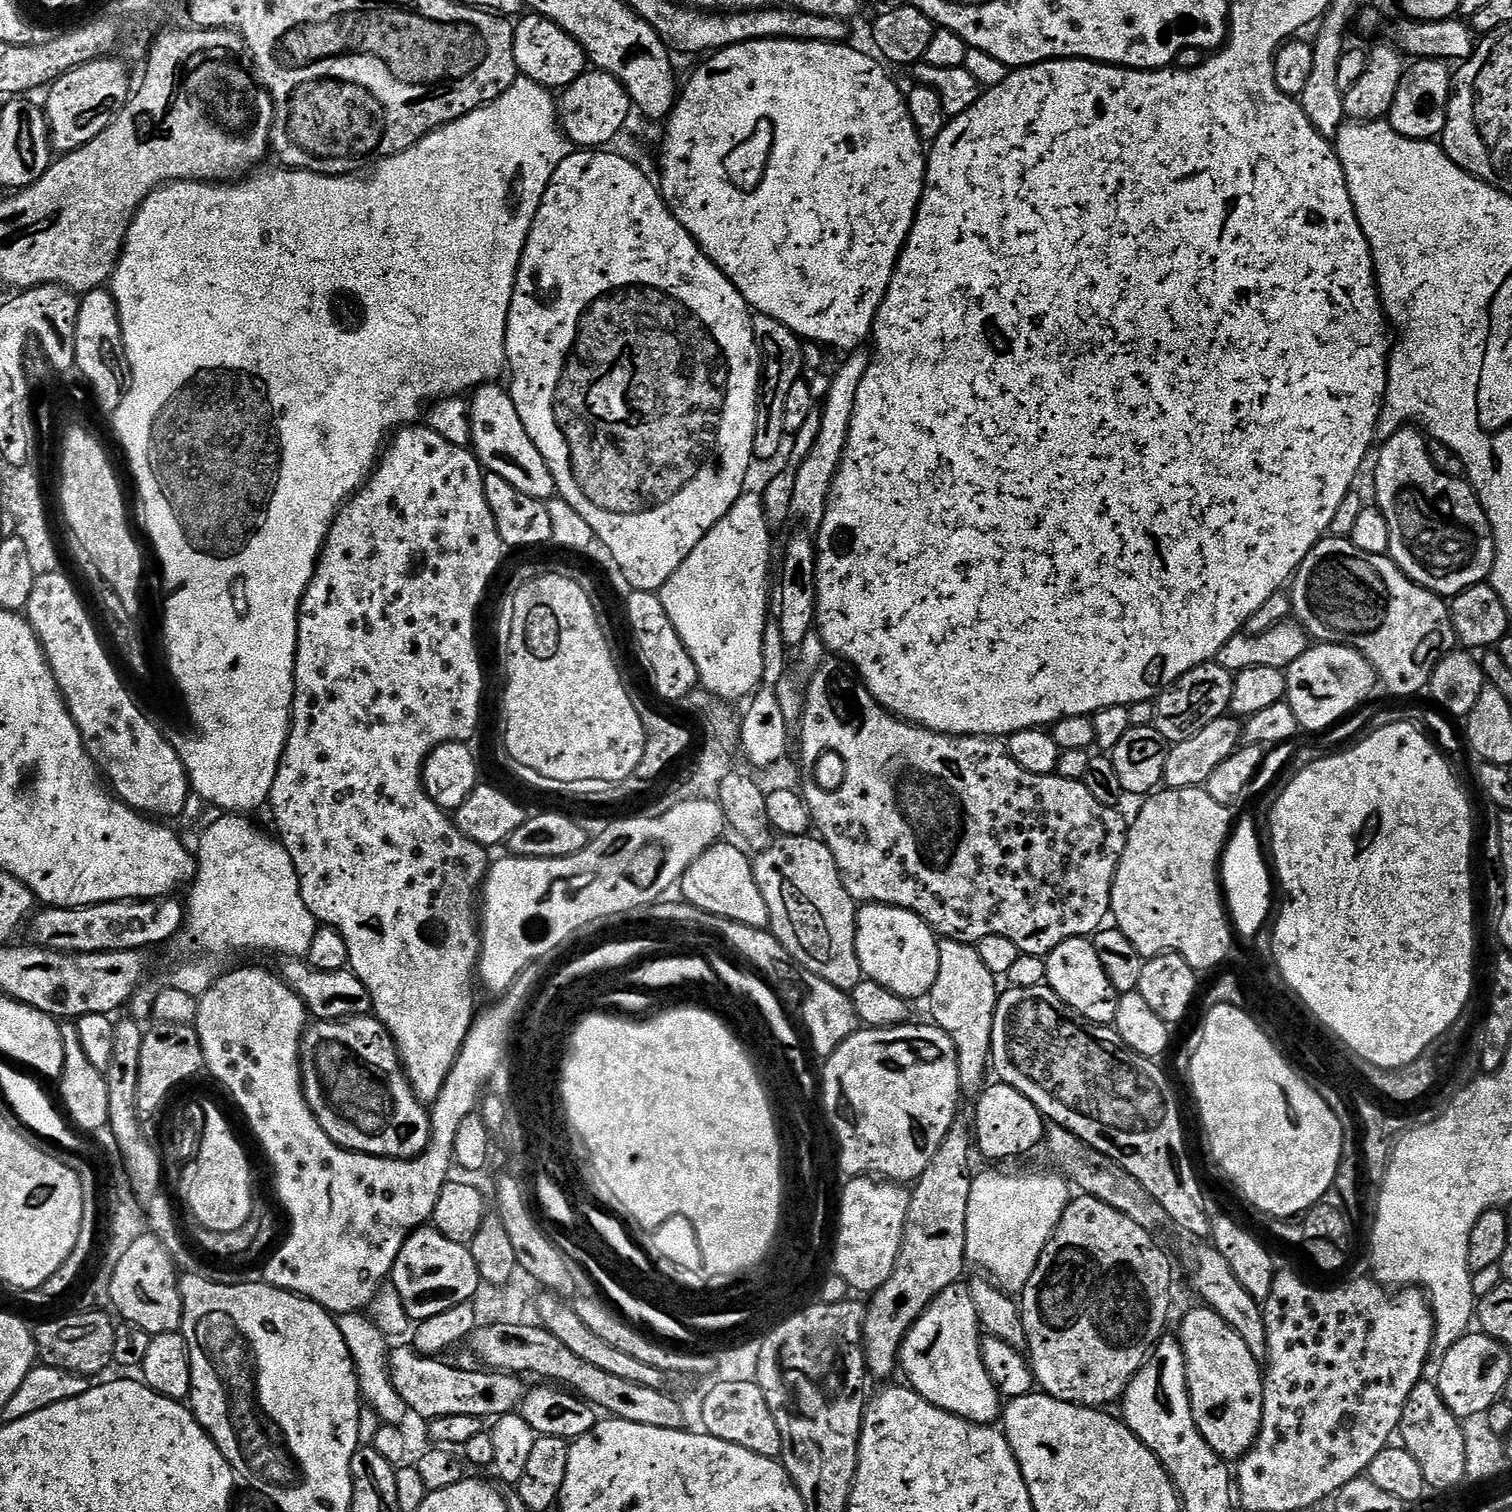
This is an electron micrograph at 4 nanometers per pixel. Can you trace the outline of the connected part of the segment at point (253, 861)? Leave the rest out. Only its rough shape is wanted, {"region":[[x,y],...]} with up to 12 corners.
{"region":[[244,814],[195,845],[180,961],[201,997],[239,952],[304,958],[318,929],[284,845]]}

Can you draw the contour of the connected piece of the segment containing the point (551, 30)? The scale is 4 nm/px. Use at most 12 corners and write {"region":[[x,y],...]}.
{"region":[[535,14],[515,23],[516,68],[563,90],[587,71],[584,48]]}

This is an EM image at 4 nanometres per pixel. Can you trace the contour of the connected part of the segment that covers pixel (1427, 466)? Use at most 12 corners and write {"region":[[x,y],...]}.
{"region":[[1419,427],[1381,443],[1387,555],[1441,598],[1485,583],[1496,540]]}

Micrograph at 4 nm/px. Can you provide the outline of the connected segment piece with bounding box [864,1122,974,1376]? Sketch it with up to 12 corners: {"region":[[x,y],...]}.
{"region":[[953,1124],[910,1192],[864,1313],[869,1373],[966,1269],[974,1136]]}

